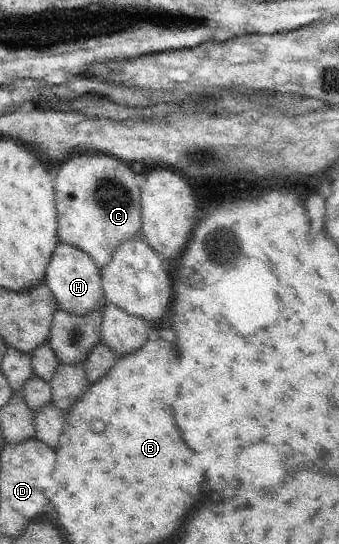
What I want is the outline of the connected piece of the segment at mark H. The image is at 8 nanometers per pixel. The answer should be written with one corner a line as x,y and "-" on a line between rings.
59,241
45,273
44,281
55,295
59,309
69,311
71,315
85,315
89,311
99,309
104,302
108,303
104,298
100,268
91,255
87,255
87,252
81,251
75,245
71,247

